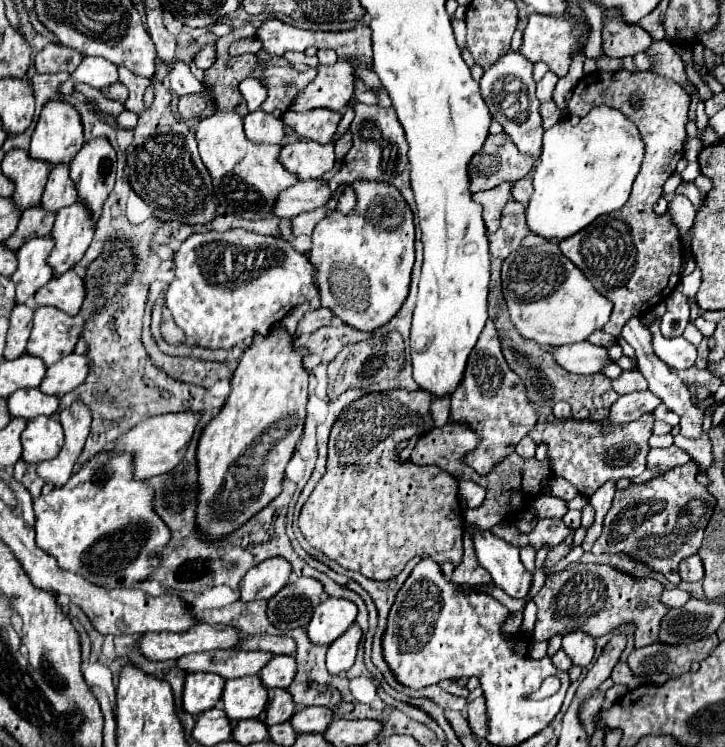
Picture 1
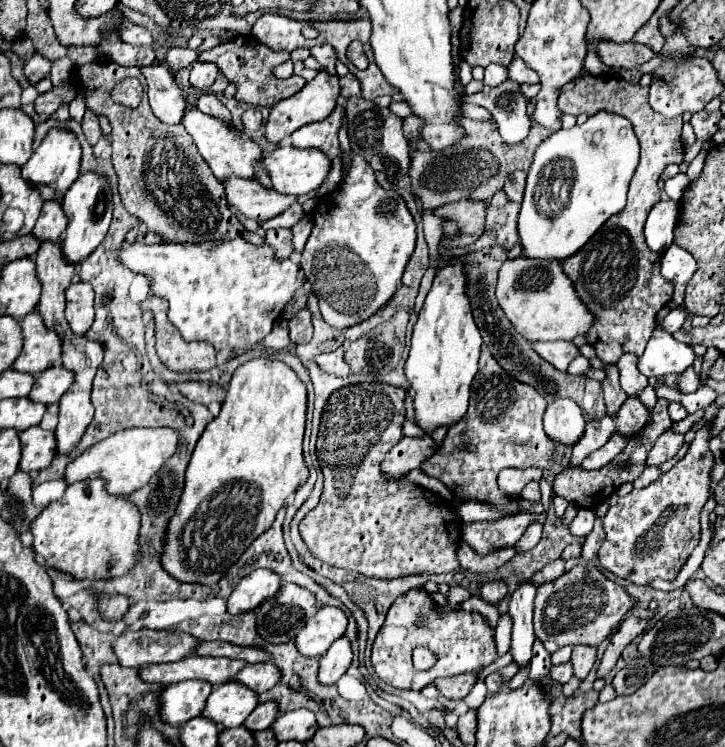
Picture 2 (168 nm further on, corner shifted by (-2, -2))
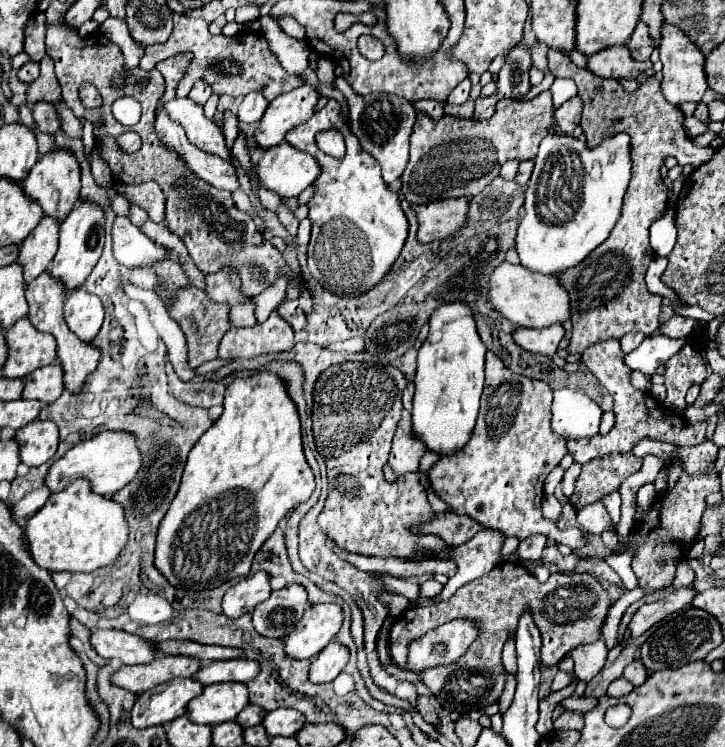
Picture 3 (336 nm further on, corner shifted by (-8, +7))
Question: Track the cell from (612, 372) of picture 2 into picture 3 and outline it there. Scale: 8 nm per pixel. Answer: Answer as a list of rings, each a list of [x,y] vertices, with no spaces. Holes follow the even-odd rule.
[[[607,339],[601,341],[597,345],[591,345],[591,349],[585,349],[581,359],[583,363],[593,371],[593,375],[603,383],[603,387],[607,391],[611,391],[613,399],[615,399],[615,425],[607,435],[595,435],[589,439],[577,439],[577,441],[567,441],[567,449],[571,451],[573,459],[579,461],[581,465],[593,459],[599,459],[607,453],[627,453],[633,449],[635,441],[649,437],[649,439],[657,439],[657,441],[667,441],[667,443],[675,443],[675,445],[697,445],[701,441],[705,441],[705,423],[699,425],[687,425],[681,415],[677,415],[675,411],[663,409],[649,393],[641,393],[637,391],[631,381],[629,381],[629,373],[631,369],[625,365],[623,361],[625,353],[619,347],[619,341],[615,339]]]

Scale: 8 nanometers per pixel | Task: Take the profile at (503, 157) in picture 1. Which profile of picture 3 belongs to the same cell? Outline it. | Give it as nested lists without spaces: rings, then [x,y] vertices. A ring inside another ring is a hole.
[[[543,91],[531,101],[501,99],[493,117],[485,121],[455,115],[433,121],[419,111],[411,133],[411,159],[401,175],[403,195],[415,205],[449,197],[475,197],[499,175],[505,161],[535,159],[543,135],[549,133],[555,133],[551,91]]]

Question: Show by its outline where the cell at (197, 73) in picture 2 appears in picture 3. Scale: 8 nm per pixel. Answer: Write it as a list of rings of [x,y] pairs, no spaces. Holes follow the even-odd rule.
[[[197,79],[195,85],[193,85],[193,89],[191,89],[191,93],[189,93],[189,97],[193,101],[201,103],[201,105],[205,105],[205,101],[209,99],[209,95],[211,95],[211,87],[209,87],[209,83],[205,79]]]

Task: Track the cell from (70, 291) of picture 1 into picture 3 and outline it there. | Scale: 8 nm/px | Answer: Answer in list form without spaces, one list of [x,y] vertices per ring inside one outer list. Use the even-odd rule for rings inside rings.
[[[83,287],[71,291],[65,299],[65,321],[81,341],[93,341],[103,323],[103,305],[99,297]]]

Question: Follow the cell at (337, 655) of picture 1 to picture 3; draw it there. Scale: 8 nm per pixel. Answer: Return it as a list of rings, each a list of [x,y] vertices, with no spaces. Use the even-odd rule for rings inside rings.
[[[331,641],[317,657],[311,661],[309,679],[313,683],[329,683],[333,681],[349,661],[349,649],[337,641]]]

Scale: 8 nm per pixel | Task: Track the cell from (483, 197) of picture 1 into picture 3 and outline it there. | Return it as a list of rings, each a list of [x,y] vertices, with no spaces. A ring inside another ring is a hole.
[[[467,197],[415,205],[415,213],[419,217],[417,239],[421,243],[431,243],[435,239],[445,239],[453,235],[467,221],[467,211],[469,211]]]

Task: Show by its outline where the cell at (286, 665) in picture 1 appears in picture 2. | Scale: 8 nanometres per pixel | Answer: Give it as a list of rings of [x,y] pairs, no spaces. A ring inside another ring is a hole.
[[[263,662],[263,664],[245,664],[243,670],[233,676],[233,682],[245,684],[253,692],[261,694],[261,692],[273,688],[273,684],[277,684],[279,676],[281,674],[277,672],[277,668],[273,668],[273,664],[269,664],[269,662]]]

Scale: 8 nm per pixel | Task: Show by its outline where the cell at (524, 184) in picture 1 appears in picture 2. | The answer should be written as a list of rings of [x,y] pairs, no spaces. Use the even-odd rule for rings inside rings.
[[[515,170],[503,184],[503,192],[507,194],[509,200],[513,202],[521,202],[521,196],[523,196],[523,190],[525,190],[525,172],[523,170]]]

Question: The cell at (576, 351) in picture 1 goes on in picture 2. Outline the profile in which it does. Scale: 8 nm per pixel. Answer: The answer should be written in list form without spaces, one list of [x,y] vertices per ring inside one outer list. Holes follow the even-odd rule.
[[[533,342],[531,346],[543,360],[547,360],[551,366],[555,366],[561,372],[567,370],[569,362],[575,356],[579,356],[579,350],[573,342]]]

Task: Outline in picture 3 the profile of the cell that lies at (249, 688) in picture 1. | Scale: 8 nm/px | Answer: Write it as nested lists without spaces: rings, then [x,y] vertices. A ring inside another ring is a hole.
[[[213,683],[187,705],[187,711],[193,723],[219,725],[235,721],[247,705],[249,691],[245,683]]]

